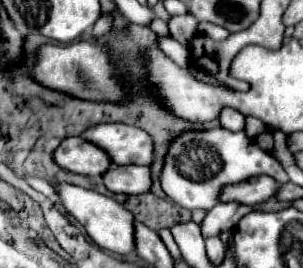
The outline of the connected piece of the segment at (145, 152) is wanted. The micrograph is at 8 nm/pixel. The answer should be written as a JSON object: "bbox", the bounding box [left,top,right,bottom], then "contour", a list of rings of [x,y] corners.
{"bbox":[85,123,153,165],"contour":[[[107,123],[95,125],[85,133],[85,139],[107,149],[109,157],[117,165],[151,165],[153,163],[153,141],[151,137],[133,125]]]}

